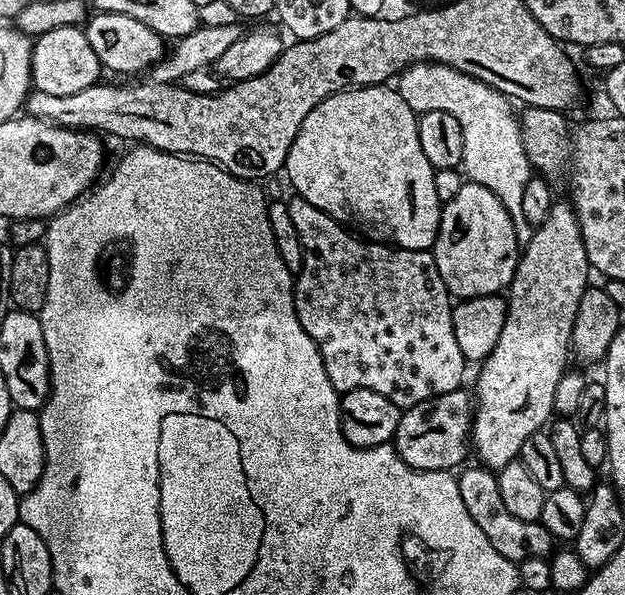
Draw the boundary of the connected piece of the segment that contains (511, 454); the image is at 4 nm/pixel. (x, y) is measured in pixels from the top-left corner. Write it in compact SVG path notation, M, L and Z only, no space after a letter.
M559 201L552 202L547 216L543 222L538 224L531 232L531 240L522 248L519 256L519 264L513 273L513 281L509 290L506 292L507 300L507 316L505 317L505 325L501 329L501 337L497 337L497 345L493 345L493 353L489 353L489 357L484 359L478 368L479 376L475 379L475 391L473 390L473 414L471 417L471 447L479 454L478 462L488 469L498 469L516 462L519 458L519 450L521 445L525 445L525 441L529 441L529 437L533 437L533 433L544 430L548 426L549 420L555 411L555 394L557 393L557 381L561 381L563 372L568 370L569 352L571 349L571 334L573 333L573 321L577 317L577 305L581 301L581 293L585 293L589 286L587 280L587 271L589 272L589 264L587 254L585 253L585 241L581 237L581 225L575 216L575 209L570 202Z

